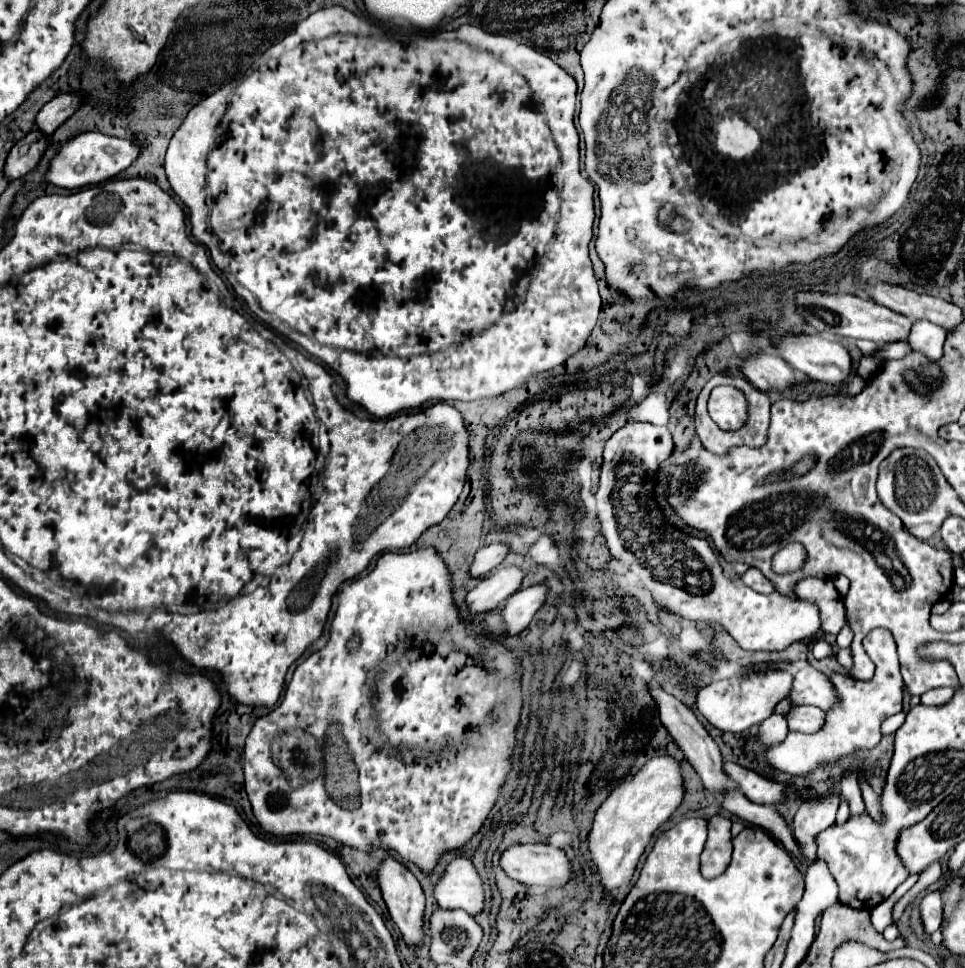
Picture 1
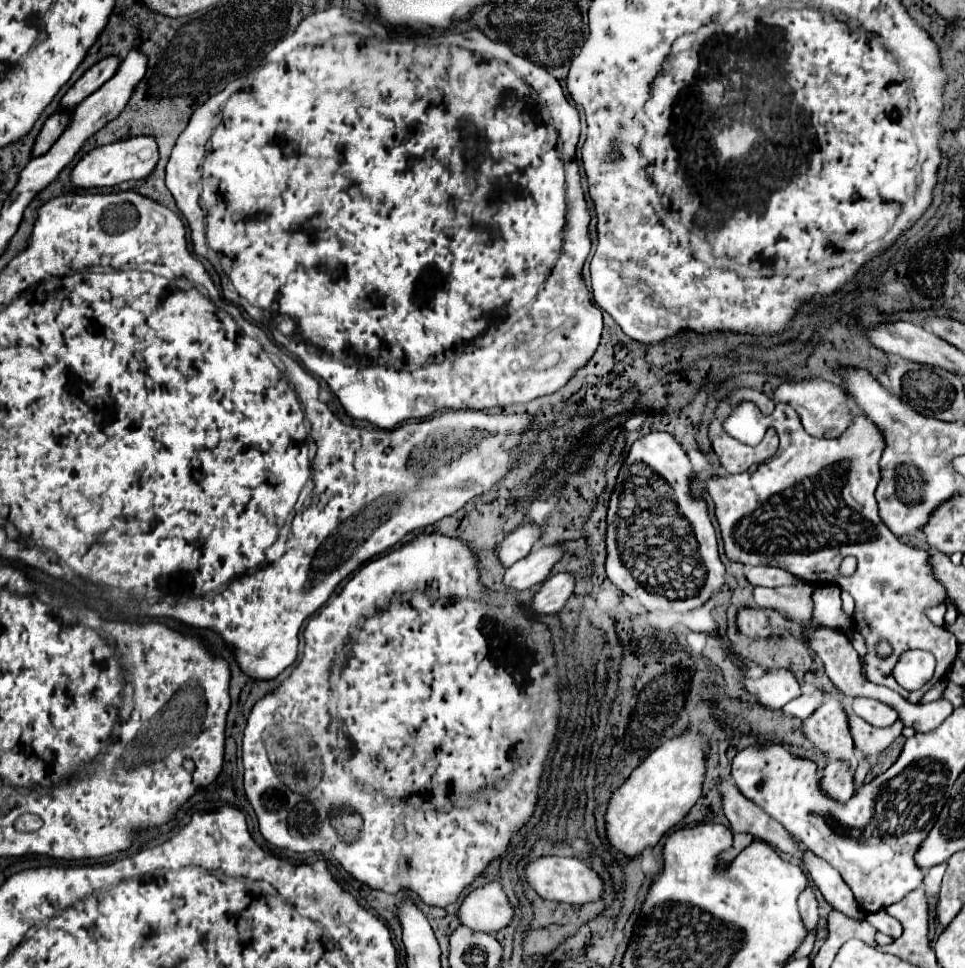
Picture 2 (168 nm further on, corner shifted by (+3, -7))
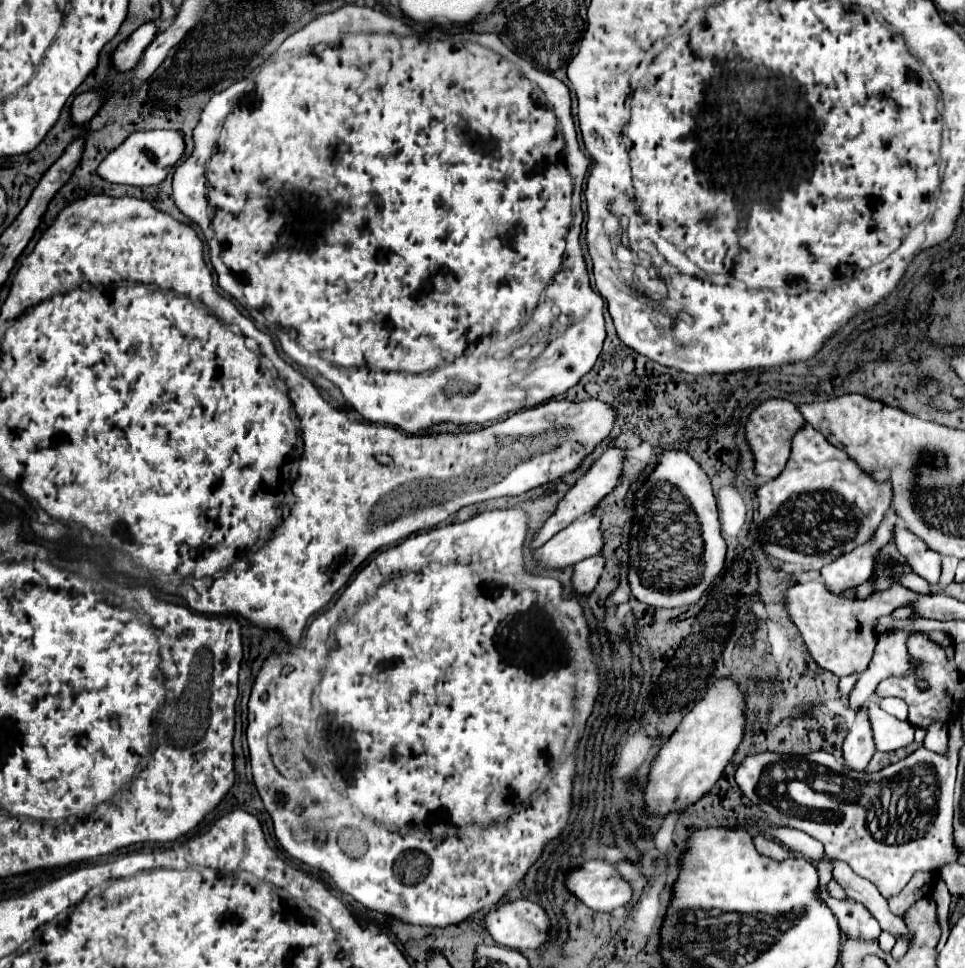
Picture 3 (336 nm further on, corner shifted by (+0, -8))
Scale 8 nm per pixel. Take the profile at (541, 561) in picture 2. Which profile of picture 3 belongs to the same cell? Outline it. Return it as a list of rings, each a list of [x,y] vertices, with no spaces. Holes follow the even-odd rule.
[[[594,514],[574,520],[560,530],[552,540],[536,550],[536,558],[544,568],[564,568],[584,558],[596,556],[604,546],[604,532],[600,530],[600,518]]]

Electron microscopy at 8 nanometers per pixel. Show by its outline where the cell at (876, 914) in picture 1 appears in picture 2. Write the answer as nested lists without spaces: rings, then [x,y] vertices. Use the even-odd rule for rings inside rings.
[[[937,865],[933,869],[929,869],[925,873],[925,879],[923,879],[923,889],[925,889],[925,895],[927,897],[935,897],[939,893],[939,887],[941,887],[941,877],[945,873],[945,867],[947,865]]]

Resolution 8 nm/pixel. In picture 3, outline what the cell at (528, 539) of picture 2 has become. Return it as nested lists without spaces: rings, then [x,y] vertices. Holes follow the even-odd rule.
[[[608,448],[608,450],[594,462],[594,466],[592,466],[592,468],[570,488],[570,492],[560,500],[558,510],[554,512],[554,516],[548,518],[548,522],[544,524],[544,528],[538,532],[538,536],[536,536],[534,542],[532,542],[532,548],[544,546],[544,542],[548,542],[554,534],[558,534],[558,532],[560,532],[562,528],[566,528],[568,524],[572,524],[572,520],[590,514],[590,512],[602,502],[602,498],[608,496],[608,494],[620,484],[624,460],[626,460],[626,450],[622,450],[622,448]]]

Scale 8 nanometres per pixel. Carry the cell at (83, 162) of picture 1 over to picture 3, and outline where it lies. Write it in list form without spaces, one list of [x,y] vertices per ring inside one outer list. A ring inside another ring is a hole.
[[[148,130],[134,132],[122,142],[114,152],[106,156],[106,160],[98,166],[98,174],[114,184],[130,184],[130,186],[156,186],[160,184],[174,164],[184,154],[184,138],[174,130]]]

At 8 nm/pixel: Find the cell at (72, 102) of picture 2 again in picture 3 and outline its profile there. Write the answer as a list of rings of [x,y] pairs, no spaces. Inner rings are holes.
[[[146,22],[128,40],[124,40],[112,54],[112,64],[116,66],[116,70],[126,72],[134,68],[140,62],[140,56],[146,50],[146,46],[150,46],[150,42],[156,38],[156,34],[158,26],[154,22]]]

